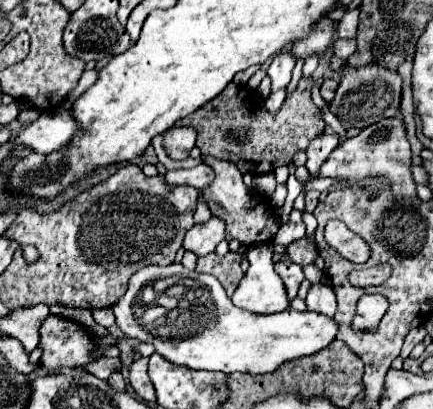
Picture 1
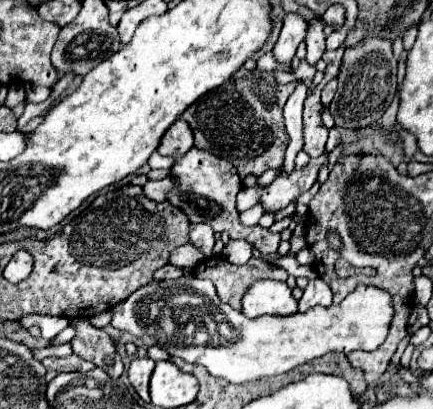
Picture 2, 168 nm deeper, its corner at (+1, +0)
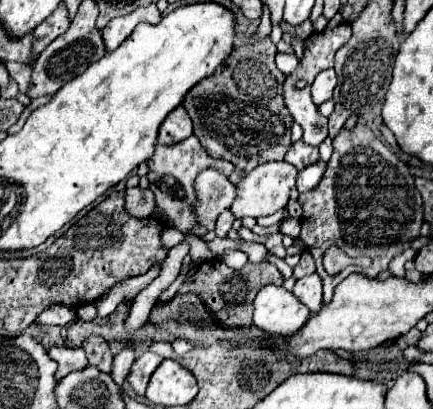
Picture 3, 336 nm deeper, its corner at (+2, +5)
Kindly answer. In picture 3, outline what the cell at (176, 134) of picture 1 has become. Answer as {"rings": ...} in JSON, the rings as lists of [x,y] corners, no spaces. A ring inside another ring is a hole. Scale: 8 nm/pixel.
{"rings":[[[178,106],[162,122],[158,142],[160,144],[174,144],[176,140],[186,140],[186,136],[192,136],[190,116],[186,116],[186,110],[182,106]]]}

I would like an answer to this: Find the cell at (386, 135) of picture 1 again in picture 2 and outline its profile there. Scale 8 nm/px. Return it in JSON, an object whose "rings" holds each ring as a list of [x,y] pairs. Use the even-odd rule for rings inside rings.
{"rings":[[[323,153],[317,159],[311,159],[303,169],[293,169],[291,173],[279,173],[277,179],[265,187],[261,195],[261,205],[265,211],[279,211],[295,201],[301,193],[309,191],[317,181],[317,173],[327,165],[329,153]]]}

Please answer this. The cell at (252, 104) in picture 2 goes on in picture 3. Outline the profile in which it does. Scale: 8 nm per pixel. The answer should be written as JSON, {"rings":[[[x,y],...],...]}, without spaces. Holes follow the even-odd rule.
{"rings":[[[252,36],[246,44],[234,46],[232,54],[216,68],[216,72],[204,80],[198,82],[196,88],[192,88],[184,100],[182,106],[190,114],[194,122],[194,136],[198,136],[202,148],[212,156],[212,158],[222,158],[234,164],[234,172],[228,176],[234,184],[238,178],[246,176],[252,172],[258,164],[270,162],[270,160],[284,160],[284,154],[290,148],[290,126],[292,126],[292,116],[288,108],[282,104],[282,80],[284,74],[276,68],[274,64],[276,56],[276,44],[266,38]]]}

